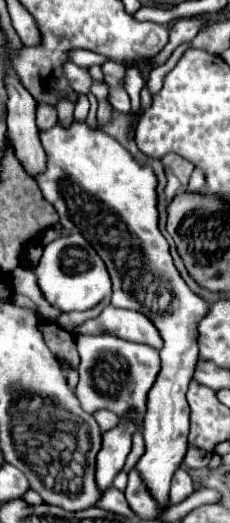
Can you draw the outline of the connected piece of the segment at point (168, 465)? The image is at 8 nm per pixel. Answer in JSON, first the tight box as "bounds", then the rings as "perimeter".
{"bounds":[37,122,209,506],"perimeter":[[[73,122],[69,128],[57,124],[41,132],[41,142],[47,152],[47,170],[37,176],[37,184],[55,206],[61,226],[87,238],[105,262],[113,280],[111,304],[145,314],[165,342],[161,372],[147,396],[145,454],[137,464],[157,504],[165,506],[171,476],[187,452],[189,404],[185,392],[199,358],[197,322],[209,312],[209,302],[185,284],[173,264],[169,244],[159,230],[157,176],[151,166],[137,164],[115,138],[101,130],[89,130],[81,122]]]}

